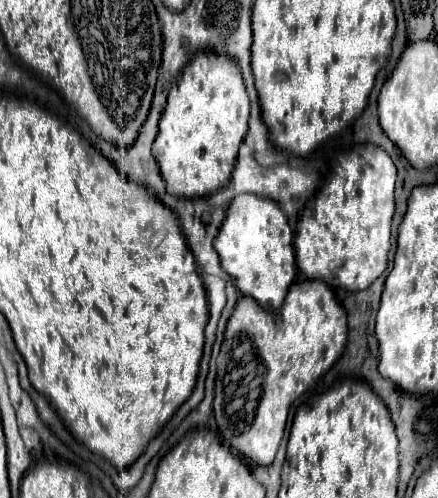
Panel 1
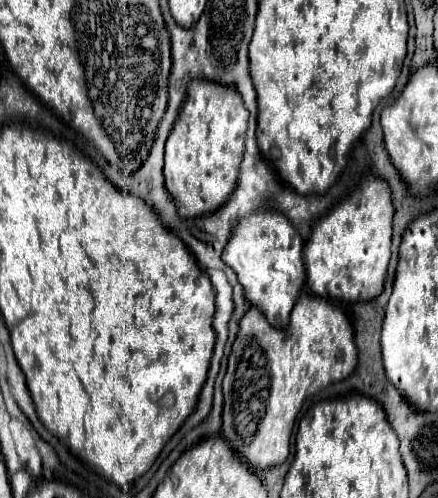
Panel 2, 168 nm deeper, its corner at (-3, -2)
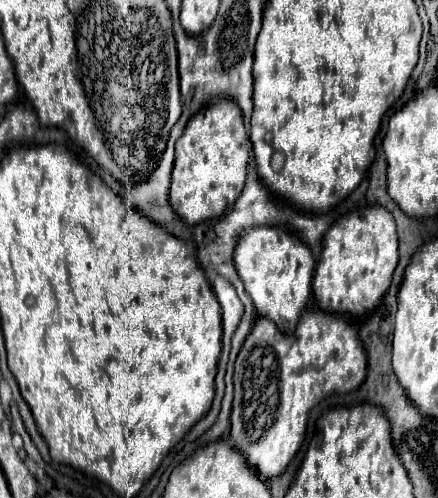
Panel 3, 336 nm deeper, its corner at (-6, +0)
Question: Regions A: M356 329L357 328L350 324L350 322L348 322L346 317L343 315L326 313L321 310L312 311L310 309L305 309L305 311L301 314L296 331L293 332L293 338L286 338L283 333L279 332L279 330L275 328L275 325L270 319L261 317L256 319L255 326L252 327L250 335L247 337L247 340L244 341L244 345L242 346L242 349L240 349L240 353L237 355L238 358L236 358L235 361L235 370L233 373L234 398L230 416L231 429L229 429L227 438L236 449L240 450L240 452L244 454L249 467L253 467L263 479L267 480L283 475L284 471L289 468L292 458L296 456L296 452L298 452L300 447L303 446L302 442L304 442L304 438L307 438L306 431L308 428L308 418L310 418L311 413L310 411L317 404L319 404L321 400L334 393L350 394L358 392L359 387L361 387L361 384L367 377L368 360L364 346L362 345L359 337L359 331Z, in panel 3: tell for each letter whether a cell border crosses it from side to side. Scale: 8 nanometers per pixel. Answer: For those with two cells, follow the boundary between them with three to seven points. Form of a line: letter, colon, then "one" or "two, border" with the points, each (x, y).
A: one

